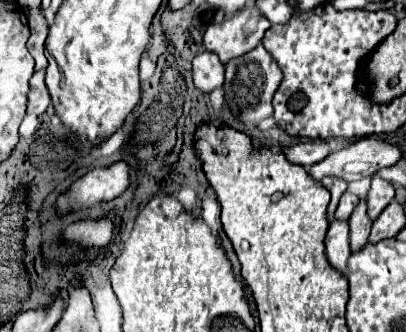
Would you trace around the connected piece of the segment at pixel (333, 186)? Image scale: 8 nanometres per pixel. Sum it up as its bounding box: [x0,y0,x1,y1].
[322,176,348,222]

